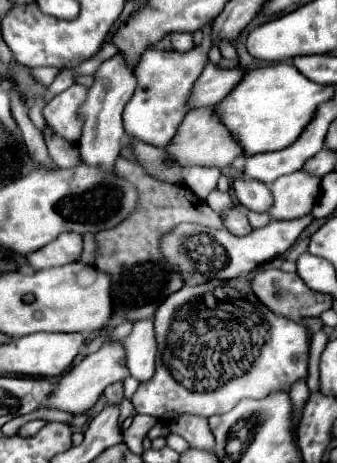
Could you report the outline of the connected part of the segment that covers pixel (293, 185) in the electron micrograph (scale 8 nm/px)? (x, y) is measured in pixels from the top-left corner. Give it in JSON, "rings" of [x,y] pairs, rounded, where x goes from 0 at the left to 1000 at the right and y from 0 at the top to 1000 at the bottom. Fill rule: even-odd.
{"rings":[[[902,367],[837,380],[807,397],[813,445],[801,467],[819,475],[866,475],[926,458],[926,445],[950,419],[950,389]]]}

